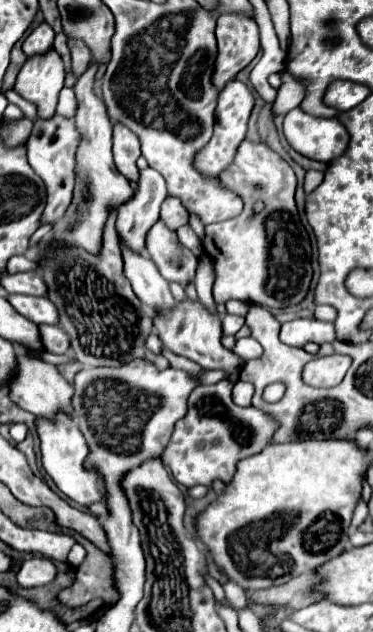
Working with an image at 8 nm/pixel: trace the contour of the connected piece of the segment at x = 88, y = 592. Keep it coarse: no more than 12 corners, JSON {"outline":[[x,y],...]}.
{"outline":[[87,538],[77,580],[59,592],[67,606],[119,600],[111,558]]}

